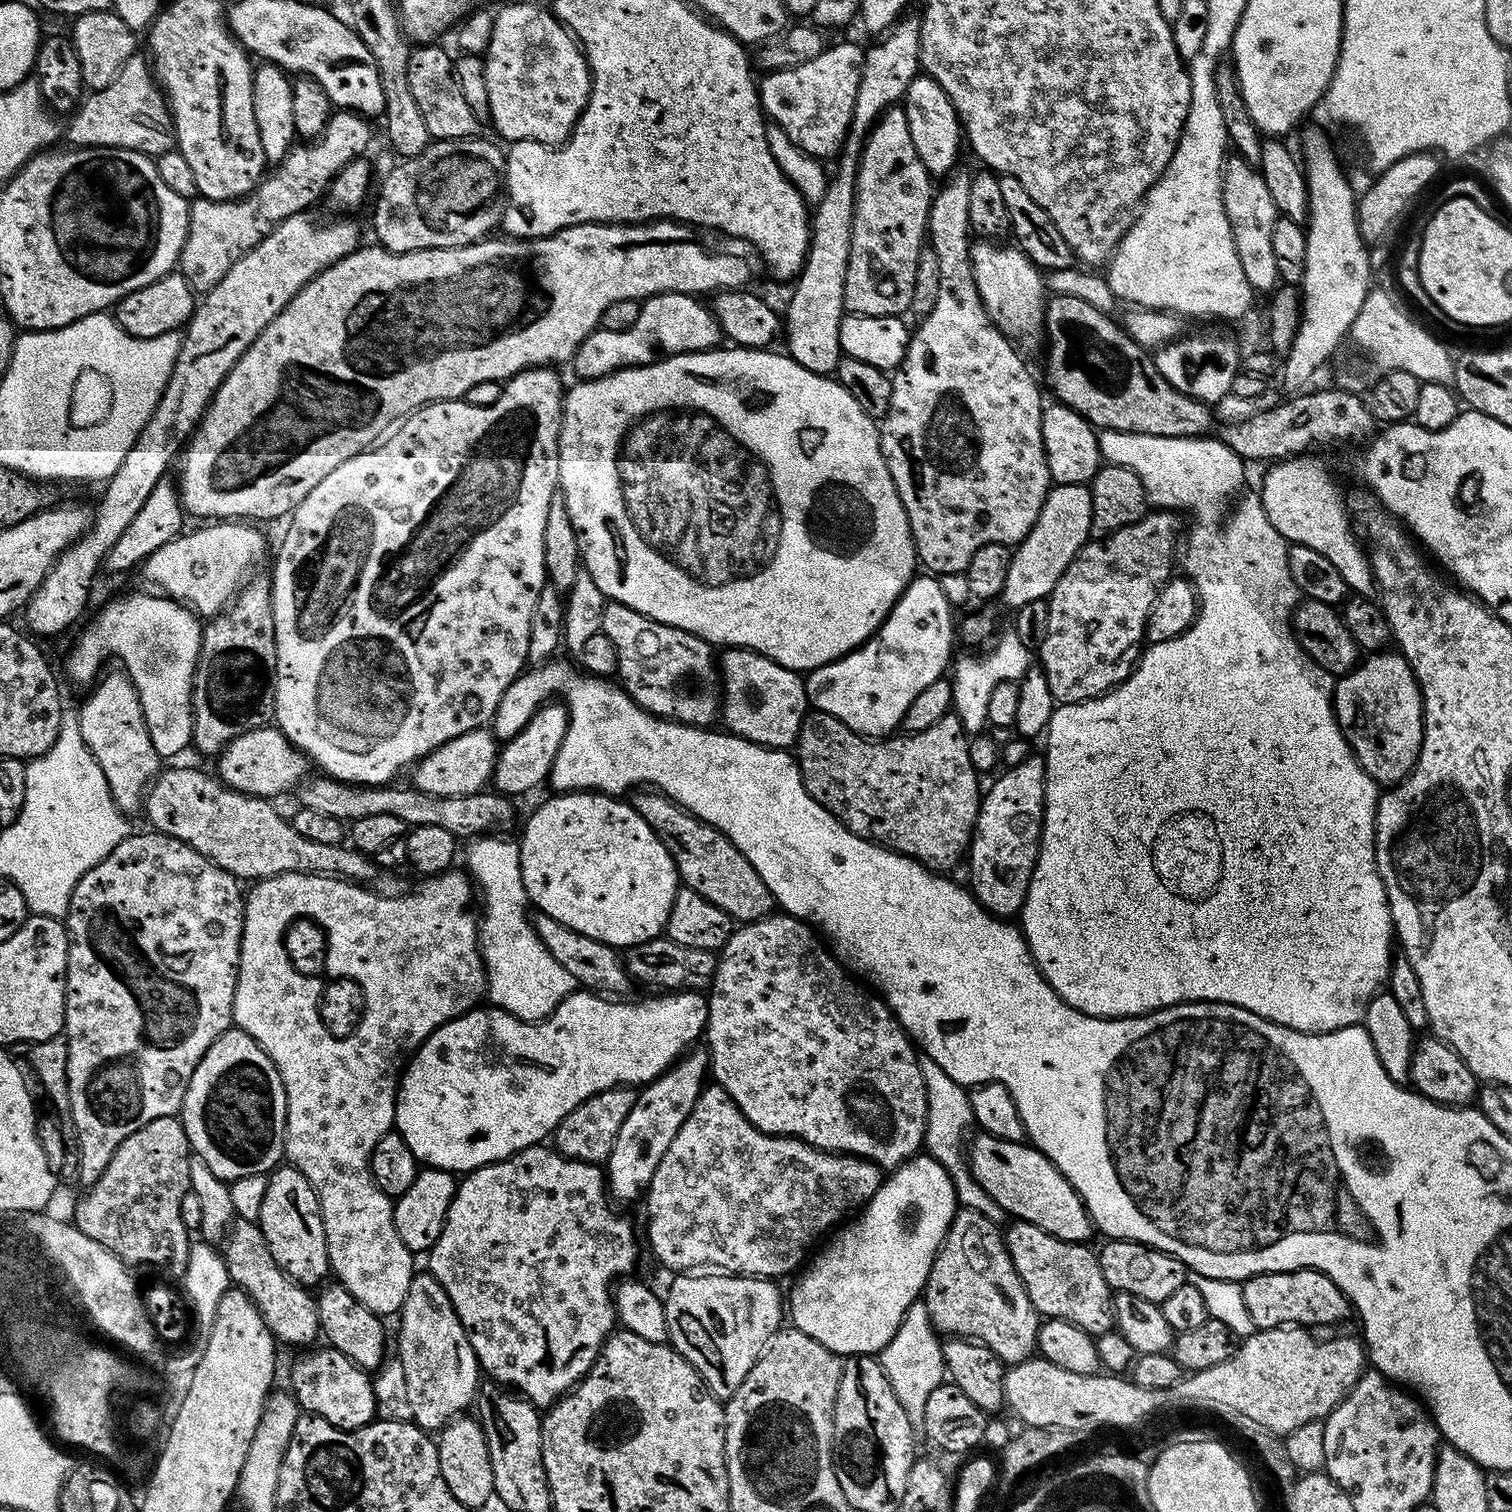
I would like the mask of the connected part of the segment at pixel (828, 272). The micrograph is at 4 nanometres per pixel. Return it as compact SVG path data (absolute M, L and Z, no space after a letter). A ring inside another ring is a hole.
M905 15L896 21L880 40L864 53L864 65L858 82L858 98L854 98L852 126L838 157L840 165L831 173L826 194L815 205L810 216L808 256L800 275L795 277L796 289L788 300L786 312L787 355L798 366L819 376L831 377L842 355L840 351L840 323L846 315L846 266L850 262L850 234L854 230L856 213L856 175L868 133L889 108L899 105L914 78L921 75L919 15Z

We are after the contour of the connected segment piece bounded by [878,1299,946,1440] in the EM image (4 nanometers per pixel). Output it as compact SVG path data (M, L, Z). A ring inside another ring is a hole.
M923 1299L916 1300L907 1308L894 1338L881 1349L878 1359L899 1405L906 1411L906 1418L910 1419L913 1437L923 1439L927 1399L946 1376L943 1345L932 1327Z

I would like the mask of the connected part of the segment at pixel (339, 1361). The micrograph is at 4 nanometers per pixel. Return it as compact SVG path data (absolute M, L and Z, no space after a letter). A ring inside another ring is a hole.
M323 1346L317 1352L309 1354L305 1360L296 1360L292 1364L292 1387L290 1392L295 1397L296 1403L305 1413L326 1418L335 1428L361 1428L377 1419L375 1392L372 1389L373 1377L365 1369L360 1368L346 1354L337 1348Z

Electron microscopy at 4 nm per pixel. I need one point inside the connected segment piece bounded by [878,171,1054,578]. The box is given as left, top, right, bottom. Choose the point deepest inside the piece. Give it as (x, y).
(963, 437)

